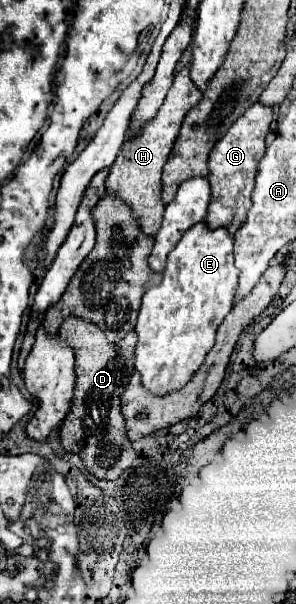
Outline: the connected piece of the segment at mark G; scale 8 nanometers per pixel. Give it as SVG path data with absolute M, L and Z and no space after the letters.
M256 102L228 128L228 132L212 148L210 162L208 162L208 168L210 168L208 180L212 188L212 200L206 214L206 222L210 228L224 226L234 234L240 228L240 222L244 222L244 214L248 212L248 206L250 206L256 168L266 150L264 138L270 130L270 122L272 122L272 108Z

